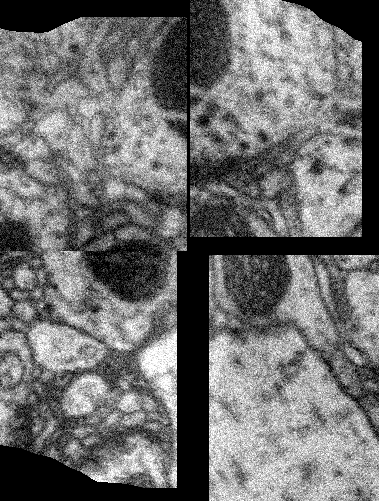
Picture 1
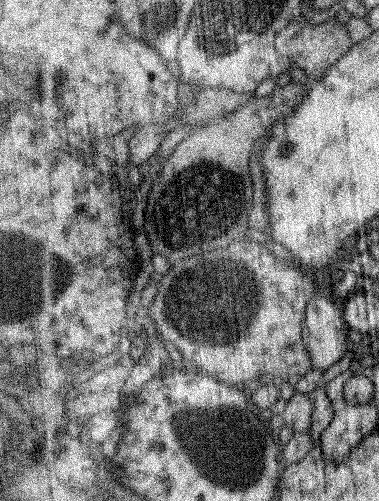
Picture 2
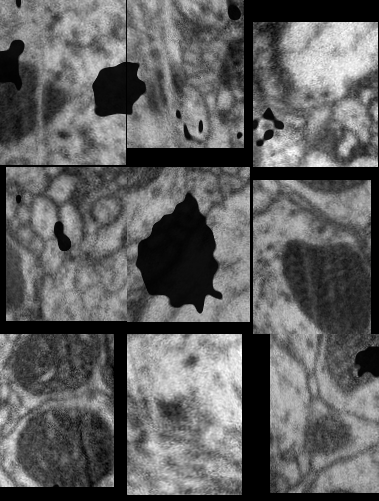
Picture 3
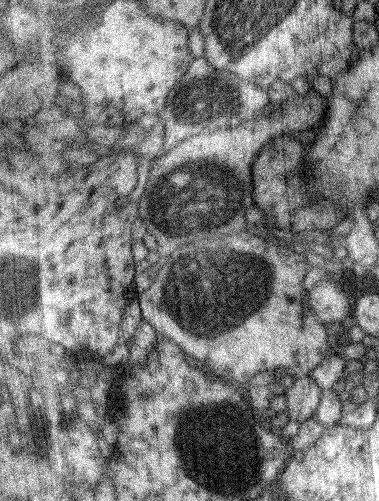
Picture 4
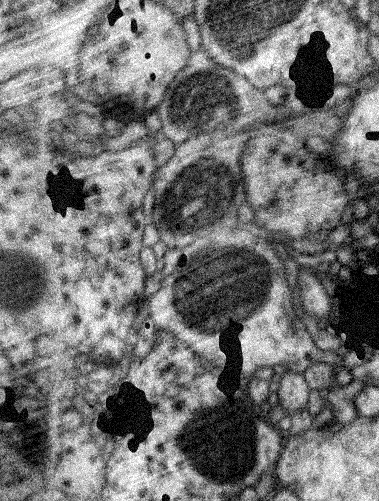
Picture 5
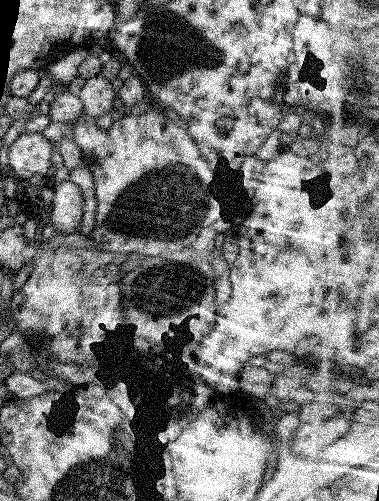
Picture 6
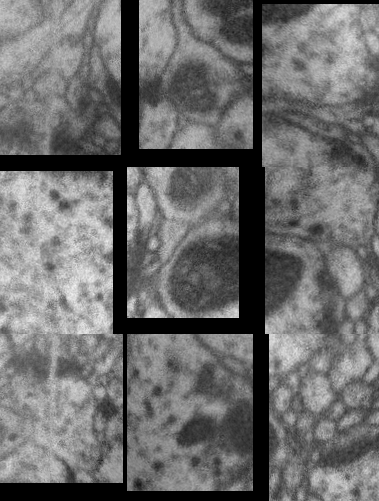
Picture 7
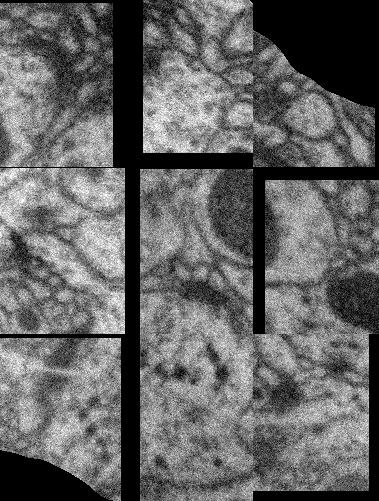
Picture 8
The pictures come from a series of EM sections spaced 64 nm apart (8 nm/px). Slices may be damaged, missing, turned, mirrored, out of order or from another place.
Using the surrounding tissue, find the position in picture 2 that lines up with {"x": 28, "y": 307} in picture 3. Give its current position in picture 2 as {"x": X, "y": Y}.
{"x": 269, "y": 488}

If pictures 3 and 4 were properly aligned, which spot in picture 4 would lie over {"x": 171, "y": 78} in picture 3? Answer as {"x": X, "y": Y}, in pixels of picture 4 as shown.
{"x": 57, "y": 422}

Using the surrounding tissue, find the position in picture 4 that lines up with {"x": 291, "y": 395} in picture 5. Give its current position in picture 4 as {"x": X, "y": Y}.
{"x": 300, "y": 396}

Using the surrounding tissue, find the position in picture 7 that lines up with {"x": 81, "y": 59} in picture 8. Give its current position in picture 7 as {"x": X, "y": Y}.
{"x": 372, "y": 119}

